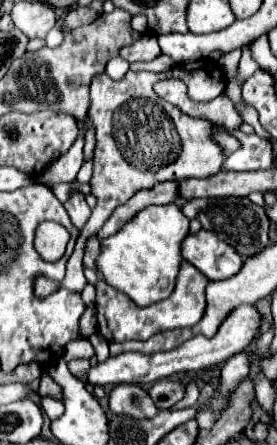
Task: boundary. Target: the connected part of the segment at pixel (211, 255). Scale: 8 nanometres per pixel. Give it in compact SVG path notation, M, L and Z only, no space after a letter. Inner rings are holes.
M207 230L185 238L183 258L195 268L199 268L209 280L231 278L243 266L243 260L237 250Z

